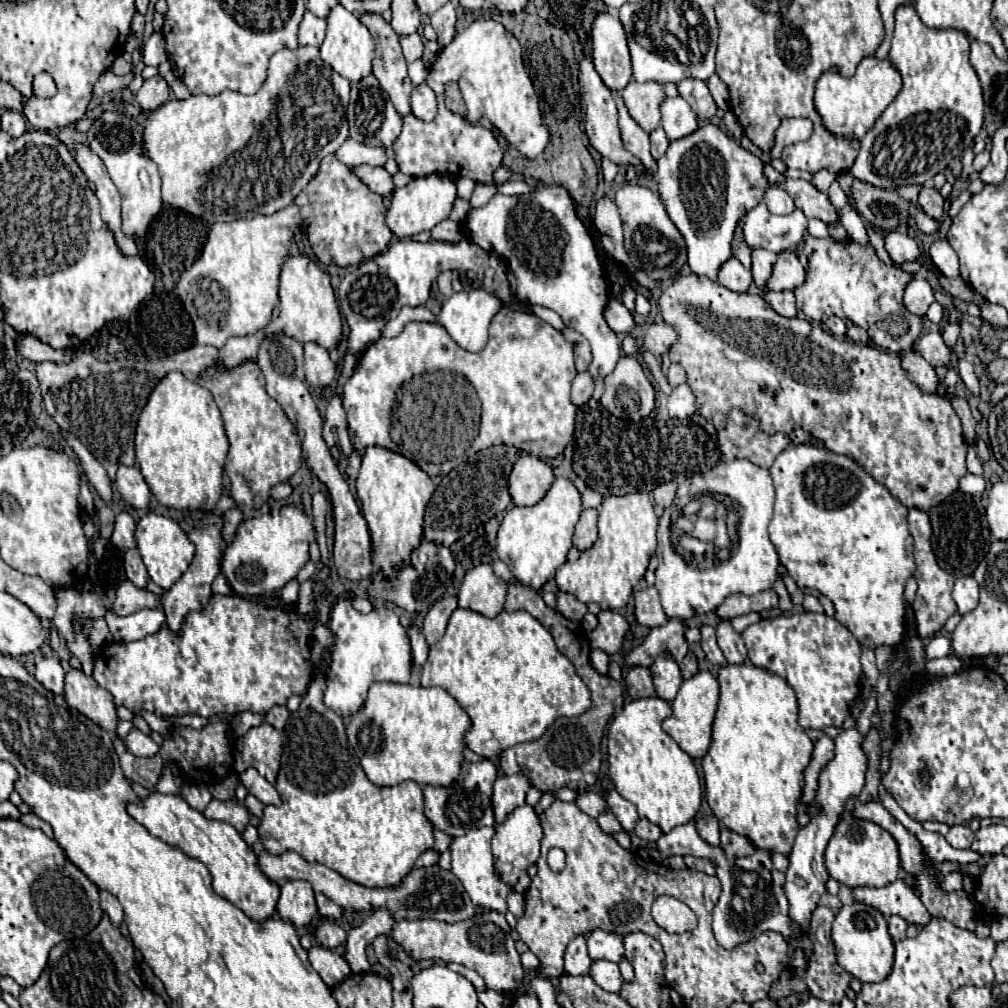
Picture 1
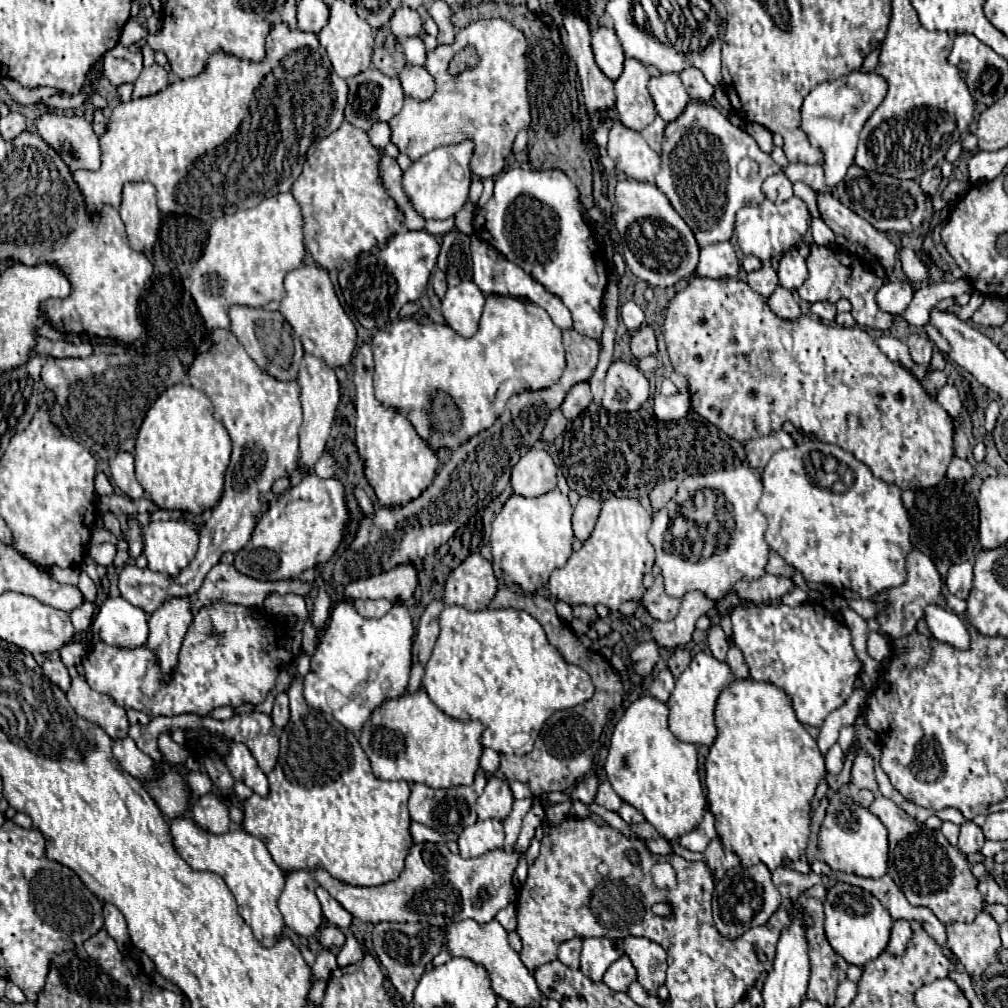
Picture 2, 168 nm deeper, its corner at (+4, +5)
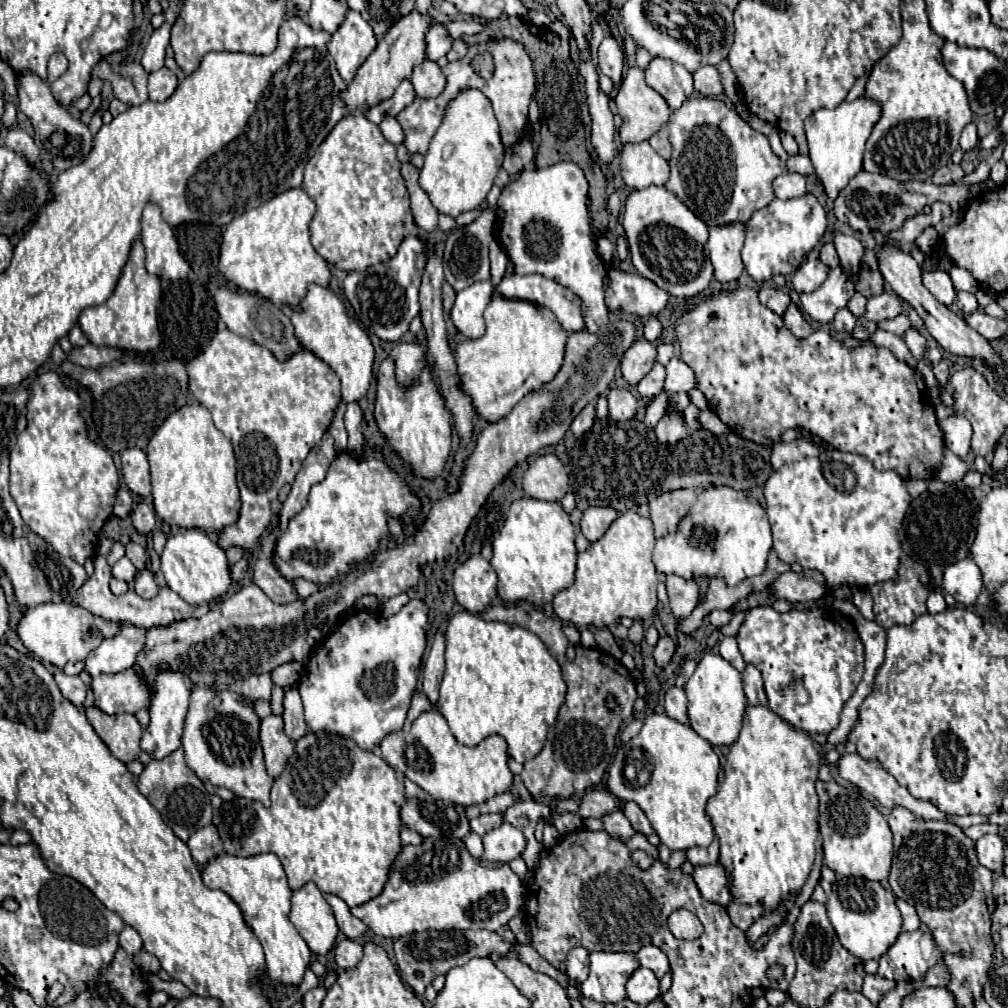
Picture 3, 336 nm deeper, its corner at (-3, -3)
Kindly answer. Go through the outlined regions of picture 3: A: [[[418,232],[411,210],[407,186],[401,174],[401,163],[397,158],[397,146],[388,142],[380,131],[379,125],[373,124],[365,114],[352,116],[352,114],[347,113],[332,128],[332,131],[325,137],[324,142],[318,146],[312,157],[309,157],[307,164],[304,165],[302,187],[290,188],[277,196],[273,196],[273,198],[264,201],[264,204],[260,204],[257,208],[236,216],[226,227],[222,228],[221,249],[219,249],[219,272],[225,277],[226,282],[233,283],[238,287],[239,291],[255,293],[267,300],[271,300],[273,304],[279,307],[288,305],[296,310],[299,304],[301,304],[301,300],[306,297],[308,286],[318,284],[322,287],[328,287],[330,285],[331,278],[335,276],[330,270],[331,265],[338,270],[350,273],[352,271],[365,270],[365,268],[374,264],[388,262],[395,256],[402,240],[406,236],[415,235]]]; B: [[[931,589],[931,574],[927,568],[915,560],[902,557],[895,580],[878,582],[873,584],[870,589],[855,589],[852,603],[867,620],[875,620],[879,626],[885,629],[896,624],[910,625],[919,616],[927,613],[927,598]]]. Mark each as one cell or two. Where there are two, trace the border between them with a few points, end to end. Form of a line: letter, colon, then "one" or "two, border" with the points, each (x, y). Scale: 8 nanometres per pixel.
A: two, border (302, 187), (315, 204), (316, 209), (308, 226), (310, 242), (330, 265)
B: two, border (869, 589), (873, 602), (873, 617), (875, 619)

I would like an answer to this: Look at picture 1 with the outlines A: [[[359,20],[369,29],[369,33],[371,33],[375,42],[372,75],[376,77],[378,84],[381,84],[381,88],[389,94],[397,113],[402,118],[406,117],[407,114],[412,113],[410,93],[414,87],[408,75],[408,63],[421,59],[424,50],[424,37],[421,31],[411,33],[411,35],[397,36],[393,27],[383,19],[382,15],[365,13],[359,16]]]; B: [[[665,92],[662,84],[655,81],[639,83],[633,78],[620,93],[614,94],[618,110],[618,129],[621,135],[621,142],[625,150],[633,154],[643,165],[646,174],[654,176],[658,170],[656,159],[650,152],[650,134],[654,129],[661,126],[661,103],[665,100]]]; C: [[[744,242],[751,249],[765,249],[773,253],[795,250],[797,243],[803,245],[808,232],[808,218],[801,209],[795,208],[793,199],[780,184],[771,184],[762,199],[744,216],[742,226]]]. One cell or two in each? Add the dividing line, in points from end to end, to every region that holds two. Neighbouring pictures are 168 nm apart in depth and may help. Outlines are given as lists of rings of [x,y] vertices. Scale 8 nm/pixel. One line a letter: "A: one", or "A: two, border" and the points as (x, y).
A: two, border (400, 36), (399, 44), (407, 63)
B: two, border (620, 93), (628, 114), (649, 134)
C: two, border (762, 202), (775, 214), (788, 214), (795, 208)

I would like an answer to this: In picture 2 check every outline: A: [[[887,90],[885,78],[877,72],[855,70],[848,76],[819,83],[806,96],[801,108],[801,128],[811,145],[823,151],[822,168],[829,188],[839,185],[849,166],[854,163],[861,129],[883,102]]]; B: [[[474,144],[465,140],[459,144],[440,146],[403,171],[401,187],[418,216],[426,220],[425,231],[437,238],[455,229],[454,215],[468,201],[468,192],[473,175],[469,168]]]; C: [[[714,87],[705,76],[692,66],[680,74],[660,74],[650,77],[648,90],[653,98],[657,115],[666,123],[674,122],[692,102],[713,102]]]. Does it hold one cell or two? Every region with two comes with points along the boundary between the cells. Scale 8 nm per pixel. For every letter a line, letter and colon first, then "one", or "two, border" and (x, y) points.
A: one
B: two, border (453, 217), (445, 219), (433, 218), (426, 221)
C: two, border (678, 74), (684, 90), (691, 100)

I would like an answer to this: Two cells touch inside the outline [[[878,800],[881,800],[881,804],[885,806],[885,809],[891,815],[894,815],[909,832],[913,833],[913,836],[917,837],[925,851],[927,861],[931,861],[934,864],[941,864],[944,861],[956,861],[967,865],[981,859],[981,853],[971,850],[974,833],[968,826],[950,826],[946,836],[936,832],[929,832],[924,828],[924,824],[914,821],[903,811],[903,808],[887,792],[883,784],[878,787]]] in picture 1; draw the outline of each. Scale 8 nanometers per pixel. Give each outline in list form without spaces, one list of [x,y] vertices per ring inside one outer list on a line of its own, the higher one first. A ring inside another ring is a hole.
[[[883,784],[878,787],[878,800],[885,806],[885,809],[894,815],[898,821],[905,826],[917,840],[921,842],[922,848],[925,851],[927,861],[934,864],[943,863],[944,861],[956,861],[960,864],[967,865],[979,861],[982,855],[978,852],[973,852],[971,849],[960,850],[954,849],[947,842],[946,836],[936,832],[929,832],[924,828],[924,824],[919,821],[914,821],[905,811],[897,804],[897,801],[887,792]]]
[[[950,826],[949,832],[946,833],[946,838],[954,849],[966,850],[971,849],[974,833],[968,826]]]

